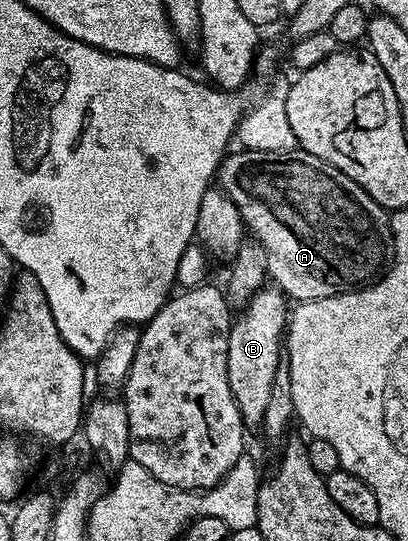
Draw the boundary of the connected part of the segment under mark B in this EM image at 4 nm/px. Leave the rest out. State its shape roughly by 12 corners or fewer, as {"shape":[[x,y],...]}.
{"shape":[[264,287],[234,318],[229,391],[262,426],[289,301]]}

